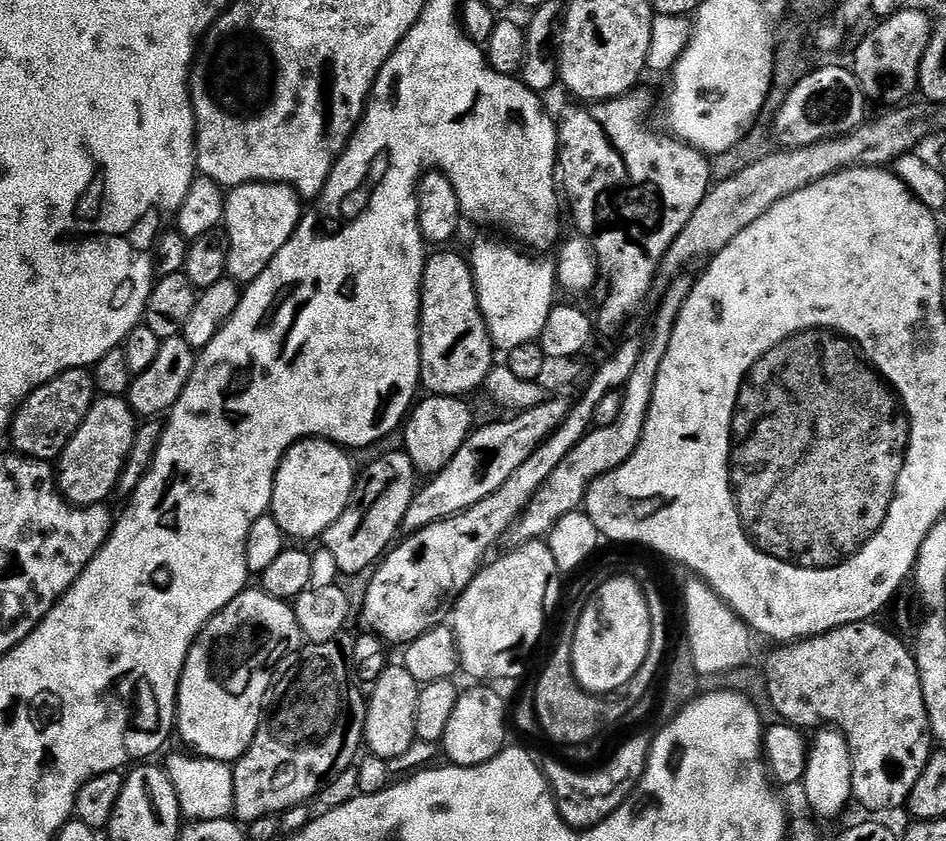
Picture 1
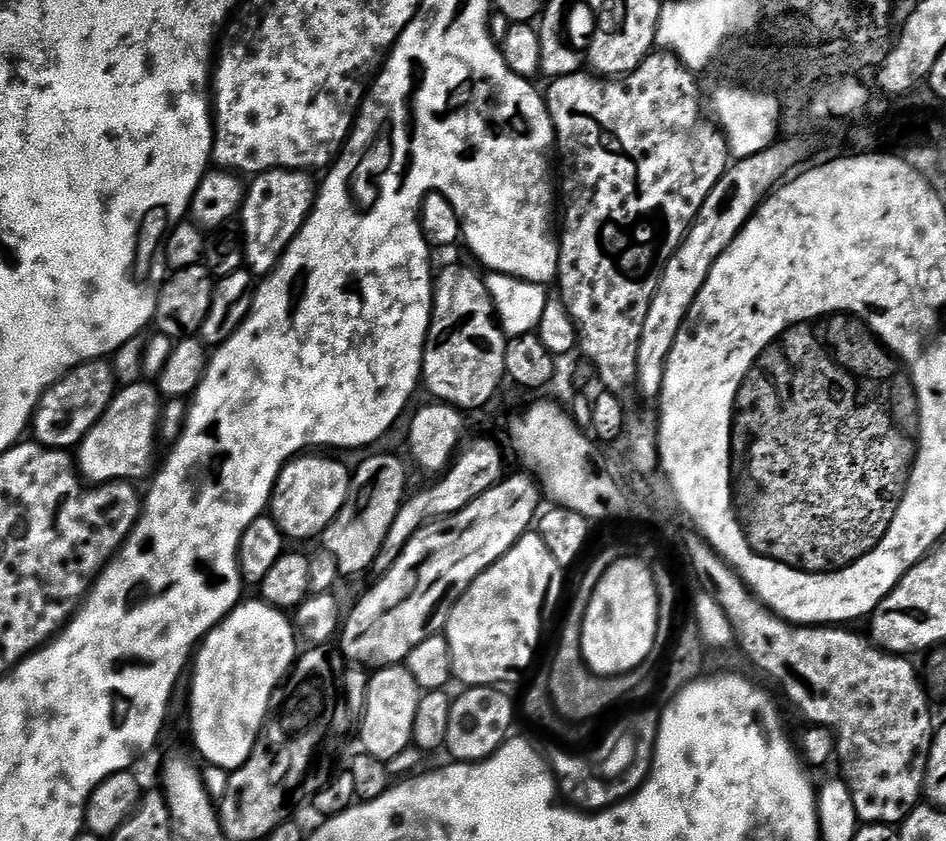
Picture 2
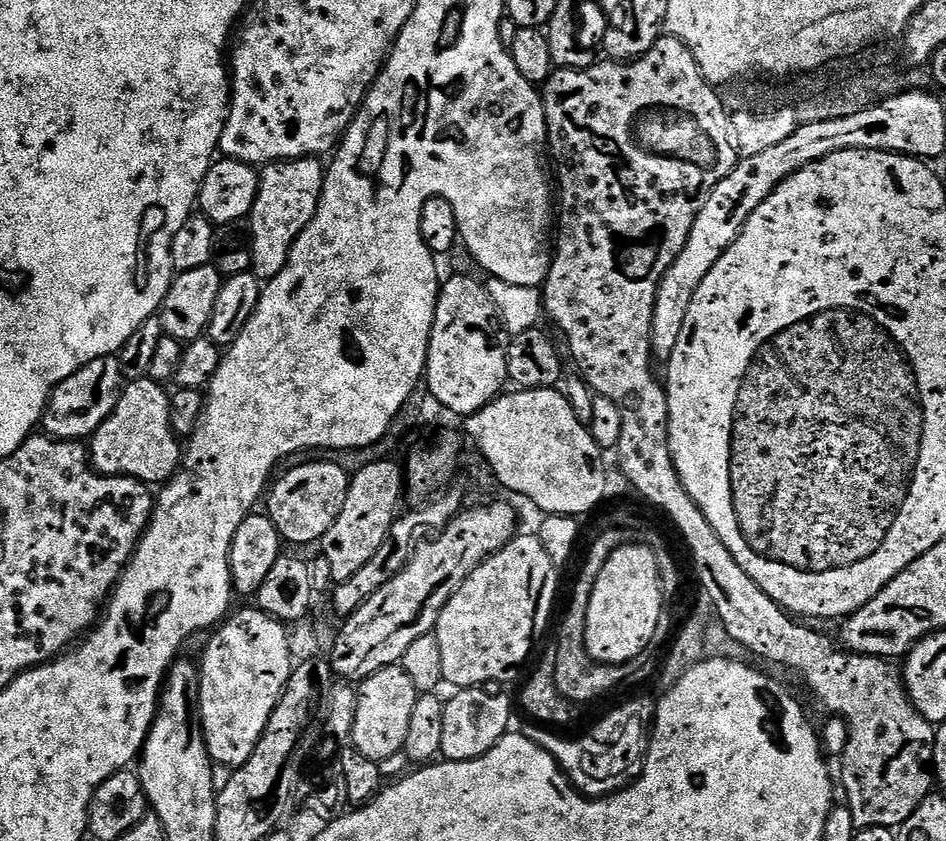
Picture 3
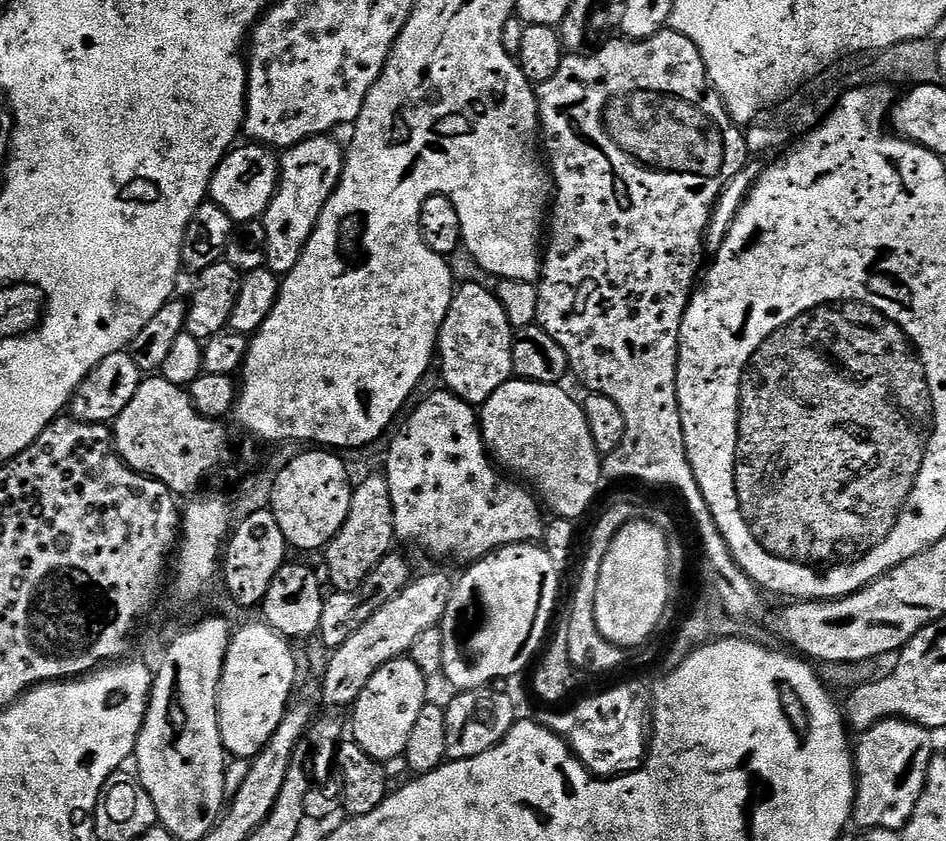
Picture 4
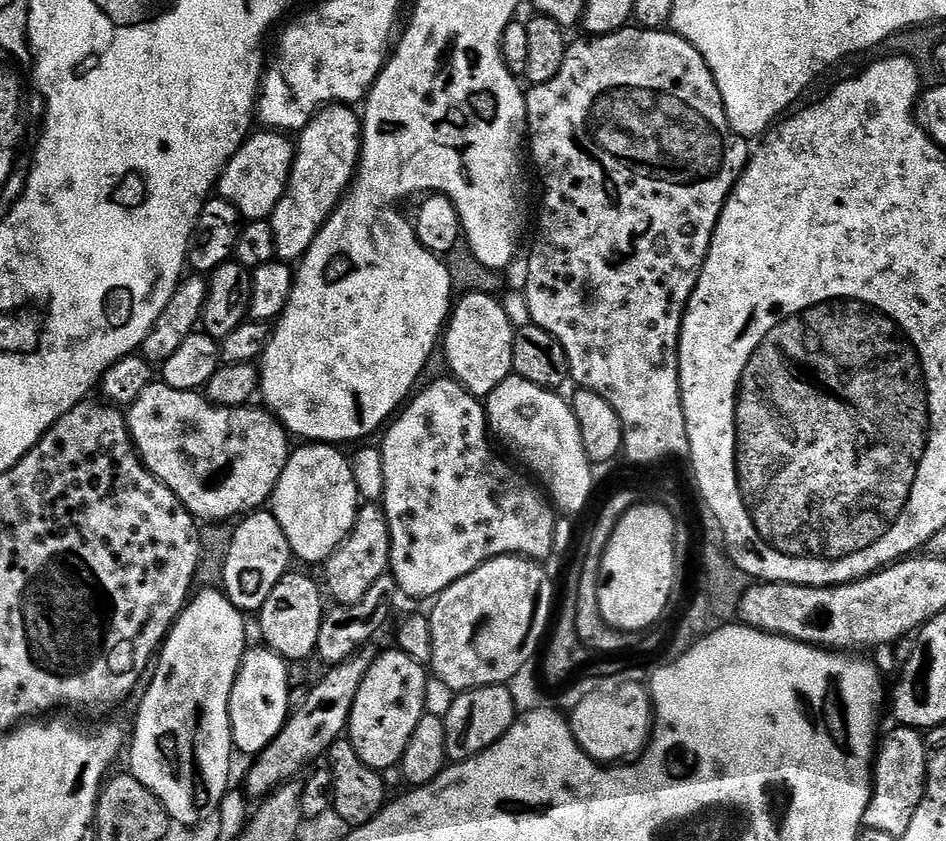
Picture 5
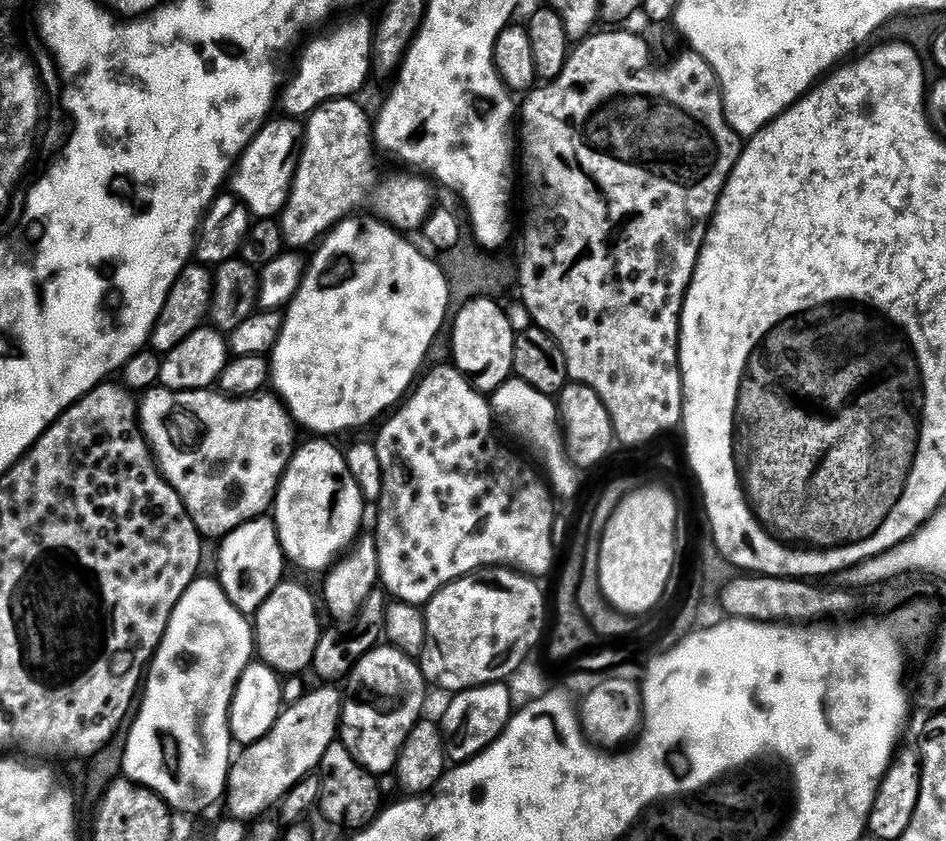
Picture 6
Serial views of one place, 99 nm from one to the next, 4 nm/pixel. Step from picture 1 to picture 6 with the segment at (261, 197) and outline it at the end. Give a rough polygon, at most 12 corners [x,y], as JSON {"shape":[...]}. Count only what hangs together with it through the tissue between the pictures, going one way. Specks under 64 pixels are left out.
{"shape":[[352,98],[306,120],[278,217],[304,250],[364,200],[374,124]]}

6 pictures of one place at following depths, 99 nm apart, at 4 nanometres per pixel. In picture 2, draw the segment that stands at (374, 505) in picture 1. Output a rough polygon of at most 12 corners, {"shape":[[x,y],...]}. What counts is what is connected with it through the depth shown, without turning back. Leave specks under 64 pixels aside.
{"shape":[[393,453],[352,472],[321,533],[337,568],[375,563],[406,493]]}

